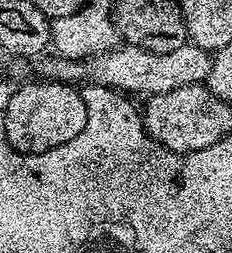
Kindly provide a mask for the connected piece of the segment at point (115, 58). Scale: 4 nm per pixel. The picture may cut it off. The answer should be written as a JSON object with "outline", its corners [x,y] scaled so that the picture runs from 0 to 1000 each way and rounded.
{"outline":[[[556,174],[522,186],[530,198],[461,194],[401,237],[349,229],[276,229],[216,221],[203,245],[181,245],[164,277],[185,312],[220,324],[280,324],[289,332],[371,332],[392,316],[409,340],[496,348],[560,372],[664,372],[647,379],[733,379],[806,340],[841,336],[853,308],[875,304],[879,281],[909,257],[914,229],[858,182],[806,174],[759,190],[741,206],[655,206],[599,182]]]}

